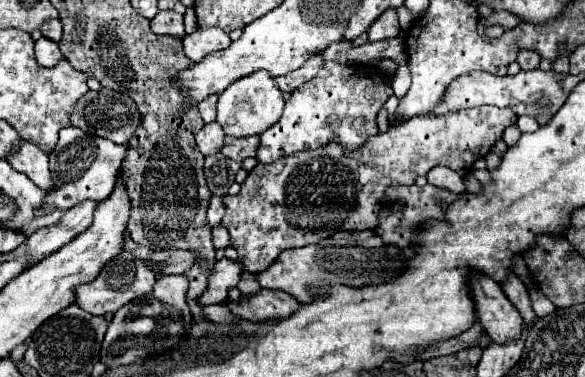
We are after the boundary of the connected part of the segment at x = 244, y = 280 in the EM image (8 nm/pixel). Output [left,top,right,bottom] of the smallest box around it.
[238,270,260,293]

